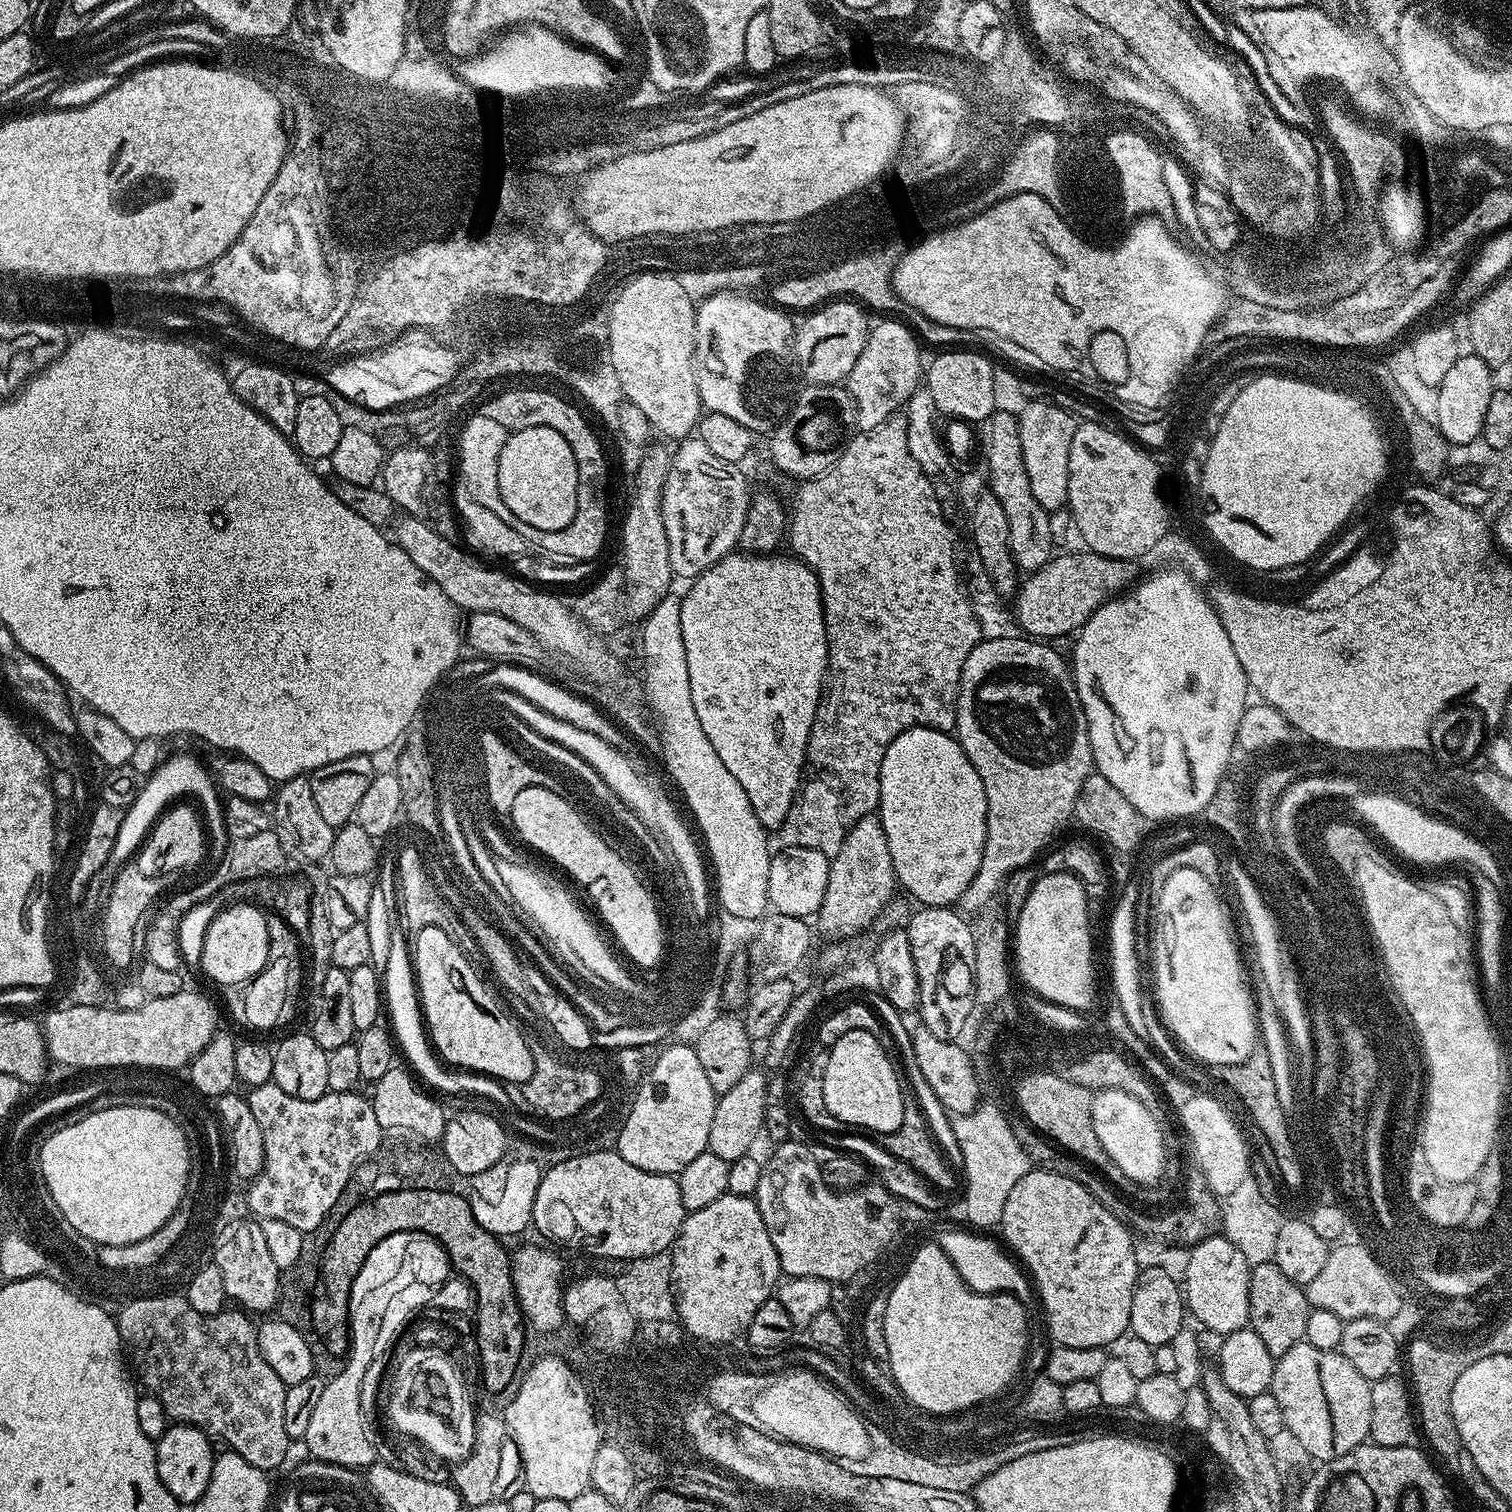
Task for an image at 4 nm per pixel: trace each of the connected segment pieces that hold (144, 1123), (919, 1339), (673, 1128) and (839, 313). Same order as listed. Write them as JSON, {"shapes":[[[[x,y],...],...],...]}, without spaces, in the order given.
{"shapes":[[[[122,1105],[100,1110],[78,1125],[51,1133],[40,1150],[40,1168],[54,1202],[78,1233],[112,1247],[136,1243],[157,1231],[158,1221],[172,1212],[174,1198],[180,1197],[180,1132],[172,1132],[171,1125],[149,1108]]],[[[939,1243],[924,1244],[912,1256],[912,1261],[904,1268],[904,1273],[891,1285],[896,1295],[896,1304],[888,1308],[888,1315],[882,1323],[882,1330],[886,1334],[886,1343],[891,1345],[889,1354],[892,1359],[892,1369],[899,1377],[899,1383],[906,1393],[916,1400],[917,1404],[924,1404],[924,1408],[960,1408],[960,1404],[969,1404],[972,1400],[980,1400],[980,1396],[988,1396],[988,1392],[996,1392],[1007,1382],[1012,1369],[1021,1371],[1026,1359],[1026,1349],[1029,1346],[1030,1333],[1028,1334],[1028,1316],[1025,1305],[1021,1304],[1011,1294],[985,1294],[976,1292],[964,1283],[958,1270],[950,1262],[950,1258],[943,1252]]],[[[672,1042],[668,1049],[659,1053],[653,1068],[645,1074],[639,1088],[636,1089],[628,1116],[621,1127],[615,1151],[619,1152],[630,1166],[638,1166],[647,1172],[658,1172],[661,1176],[678,1174],[698,1154],[708,1151],[710,1138],[710,1122],[714,1122],[714,1110],[718,1099],[717,1092],[706,1079],[706,1070],[702,1070],[702,1062],[698,1062],[698,1054],[693,1052],[687,1043]]],[[[840,298],[835,302],[825,303],[819,310],[811,313],[810,326],[816,326],[816,338],[808,340],[810,364],[803,373],[809,383],[839,385],[847,381],[850,370],[854,370],[854,362],[858,362],[858,354],[862,354],[868,341],[870,320],[864,317],[863,311],[865,309],[859,303]]]]}

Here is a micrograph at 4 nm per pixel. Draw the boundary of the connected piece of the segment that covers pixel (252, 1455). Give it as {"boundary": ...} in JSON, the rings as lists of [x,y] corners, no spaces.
{"boundary":[[[187,1295],[179,1296],[148,1296],[140,1297],[136,1301],[132,1301],[121,1309],[115,1317],[116,1325],[120,1331],[120,1342],[123,1351],[126,1353],[127,1359],[130,1361],[131,1367],[136,1367],[135,1375],[140,1375],[139,1383],[145,1384],[147,1391],[151,1395],[158,1398],[158,1402],[162,1402],[162,1406],[166,1410],[169,1421],[177,1424],[189,1424],[195,1428],[200,1428],[213,1441],[225,1440],[227,1447],[231,1451],[237,1452],[242,1458],[246,1458],[246,1462],[250,1462],[250,1466],[254,1466],[258,1470],[271,1473],[272,1468],[280,1468],[284,1464],[284,1459],[288,1456],[288,1436],[296,1442],[303,1441],[306,1434],[306,1426],[310,1426],[310,1418],[314,1414],[314,1409],[318,1406],[318,1398],[322,1398],[322,1390],[324,1389],[326,1380],[323,1375],[313,1374],[310,1378],[306,1378],[306,1382],[298,1382],[285,1386],[282,1378],[278,1378],[278,1374],[274,1374],[274,1370],[270,1370],[270,1366],[266,1362],[266,1358],[262,1358],[262,1350],[258,1350],[258,1338],[256,1337],[257,1325],[252,1324],[253,1317],[247,1311],[236,1310],[231,1312],[225,1310],[214,1314],[213,1316],[203,1316],[198,1314],[198,1310],[194,1310],[194,1306],[190,1306]]]}

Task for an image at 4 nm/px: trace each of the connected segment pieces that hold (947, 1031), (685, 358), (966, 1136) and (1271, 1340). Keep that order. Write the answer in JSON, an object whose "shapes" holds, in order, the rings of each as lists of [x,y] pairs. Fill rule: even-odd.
{"shapes":[[[[921,907],[916,911],[920,912],[913,914],[912,921],[906,924],[906,931],[910,950],[914,950],[914,966],[918,970],[918,1020],[938,1038],[955,1041],[972,1012],[972,983],[978,980],[974,928],[951,907]]],[[[646,276],[632,284],[616,304],[612,321],[612,350],[615,353],[614,366],[619,369],[620,380],[629,396],[647,413],[651,427],[669,436],[672,442],[691,437],[697,431],[702,405],[696,385],[696,309],[693,297],[686,298],[681,288],[672,280],[663,277]]],[[[981,1103],[972,1112],[964,1115],[957,1115],[951,1121],[952,1140],[954,1144],[960,1147],[960,1156],[964,1159],[964,1176],[962,1172],[962,1180],[968,1183],[968,1189],[962,1196],[962,1203],[968,1207],[966,1217],[967,1223],[980,1230],[988,1230],[991,1226],[999,1225],[1002,1218],[1002,1210],[1006,1206],[1006,1198],[1010,1198],[1010,1190],[1014,1190],[1014,1186],[1018,1186],[1021,1178],[1030,1170],[1030,1161],[1028,1155],[1022,1150],[1022,1146],[1018,1142],[1018,1138],[1014,1138],[1014,1130],[1012,1129],[1009,1117],[1003,1116],[998,1109],[992,1104]]],[[[1275,1262],[1251,1265],[1248,1322],[1254,1334],[1262,1338],[1266,1350],[1270,1350],[1273,1358],[1286,1354],[1290,1346],[1304,1340],[1309,1311],[1307,1291],[1292,1276],[1282,1274],[1282,1270]]]]}

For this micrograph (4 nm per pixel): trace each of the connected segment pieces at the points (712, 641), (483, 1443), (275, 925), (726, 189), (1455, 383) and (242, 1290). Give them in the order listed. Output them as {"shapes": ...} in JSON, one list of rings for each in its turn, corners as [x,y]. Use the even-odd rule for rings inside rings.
{"shapes":[[[[740,550],[733,551],[691,581],[687,585],[688,593],[682,596],[682,646],[686,646],[686,670],[690,672],[690,698],[694,698],[694,711],[698,714],[698,722],[702,722],[702,730],[706,730],[706,738],[710,738],[710,746],[714,746],[718,758],[722,758],[726,770],[738,778],[742,790],[746,790],[746,798],[750,798],[750,806],[754,806],[754,814],[758,814],[758,822],[762,822],[766,830],[782,827],[787,820],[789,823],[793,815],[796,797],[802,787],[800,771],[806,765],[810,730],[828,675],[828,635],[820,583],[803,561],[788,554],[780,555],[751,555]]],[[[497,1424],[484,1425],[476,1430],[476,1441],[472,1452],[464,1461],[457,1463],[451,1469],[450,1484],[456,1489],[461,1501],[471,1509],[474,1506],[503,1501],[513,1491],[512,1483],[515,1480],[517,1483],[521,1476],[520,1451],[511,1432]]],[[[272,914],[266,922],[268,931],[268,964],[247,985],[244,996],[244,1020],[252,1028],[280,1028],[296,1012],[300,1000],[300,983],[306,980],[306,964],[300,961],[302,940],[297,929],[289,926],[281,916]]],[[[838,85],[830,88],[816,89],[808,92],[798,98],[791,98],[786,101],[777,99],[775,102],[769,102],[766,110],[761,110],[758,114],[753,114],[750,118],[743,118],[740,122],[734,122],[733,125],[725,126],[722,130],[717,130],[712,134],[706,134],[705,137],[694,138],[693,141],[679,142],[670,146],[662,146],[661,149],[652,149],[648,156],[635,156],[633,160],[625,160],[622,163],[607,165],[606,169],[596,174],[588,183],[583,192],[582,206],[580,212],[584,212],[584,216],[588,216],[588,224],[592,224],[592,228],[596,228],[596,232],[600,232],[600,236],[612,236],[612,240],[616,240],[616,236],[636,236],[636,232],[657,232],[659,229],[667,232],[689,232],[690,224],[710,224],[710,220],[788,220],[788,216],[804,216],[804,212],[812,212],[812,208],[820,208],[820,204],[828,204],[828,200],[836,200],[836,196],[844,196],[844,192],[852,192],[852,188],[860,188],[860,184],[864,184],[864,180],[872,180],[872,176],[876,176],[879,170],[882,170],[884,164],[888,164],[888,160],[892,160],[892,152],[896,152],[897,146],[905,146],[906,144],[906,118],[904,120],[904,112],[900,109],[898,101],[892,97],[883,88],[871,88],[864,85]]],[[[1475,354],[1461,355],[1454,366],[1450,366],[1446,378],[1442,378],[1440,387],[1435,393],[1434,403],[1437,406],[1435,427],[1449,440],[1452,446],[1468,446],[1481,436],[1484,430],[1484,419],[1490,398],[1494,391],[1492,384],[1493,369]]],[[[245,1218],[215,1258],[216,1266],[222,1272],[224,1288],[231,1301],[236,1300],[247,1311],[266,1312],[277,1307],[279,1301],[278,1283],[281,1269],[274,1262],[257,1221]]]]}

